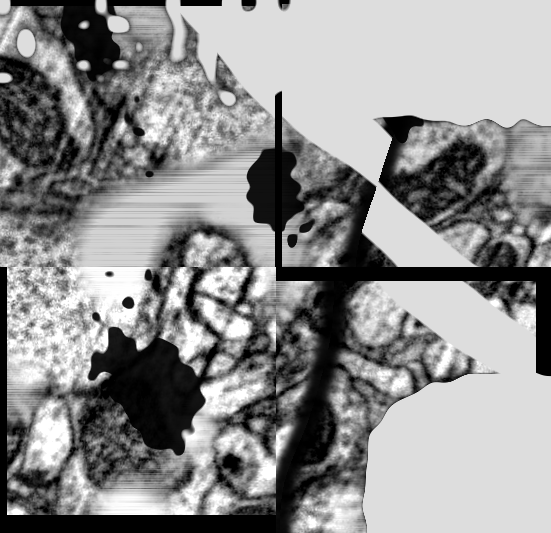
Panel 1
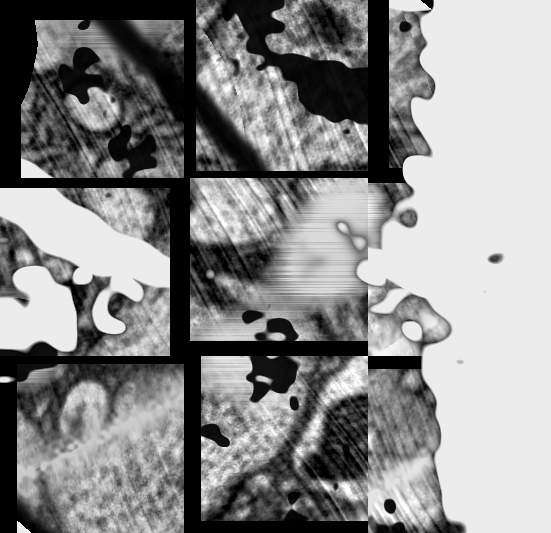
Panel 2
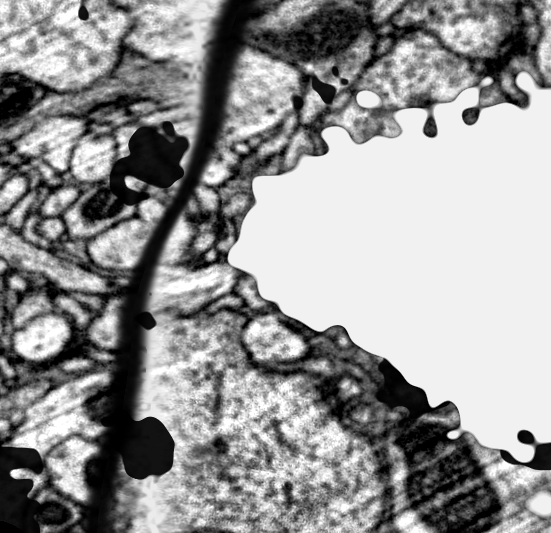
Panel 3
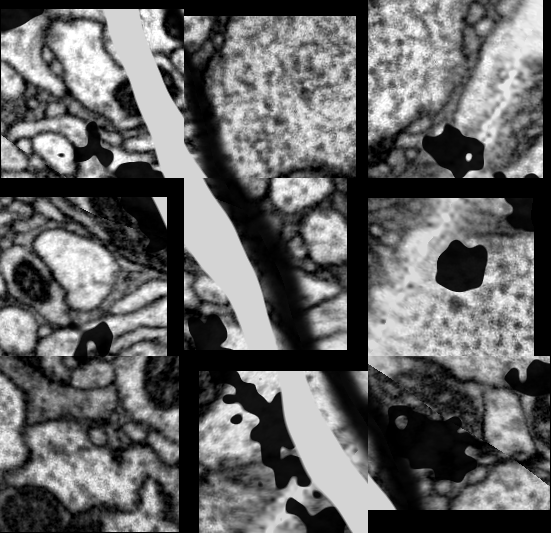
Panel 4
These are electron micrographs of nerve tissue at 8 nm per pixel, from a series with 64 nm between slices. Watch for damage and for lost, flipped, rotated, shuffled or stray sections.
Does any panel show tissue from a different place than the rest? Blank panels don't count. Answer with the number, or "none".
none

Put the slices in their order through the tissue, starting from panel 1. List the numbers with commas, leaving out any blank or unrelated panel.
1, 4, 3, 2

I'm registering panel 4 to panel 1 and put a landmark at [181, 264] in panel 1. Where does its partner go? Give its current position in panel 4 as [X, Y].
[342, 242]

